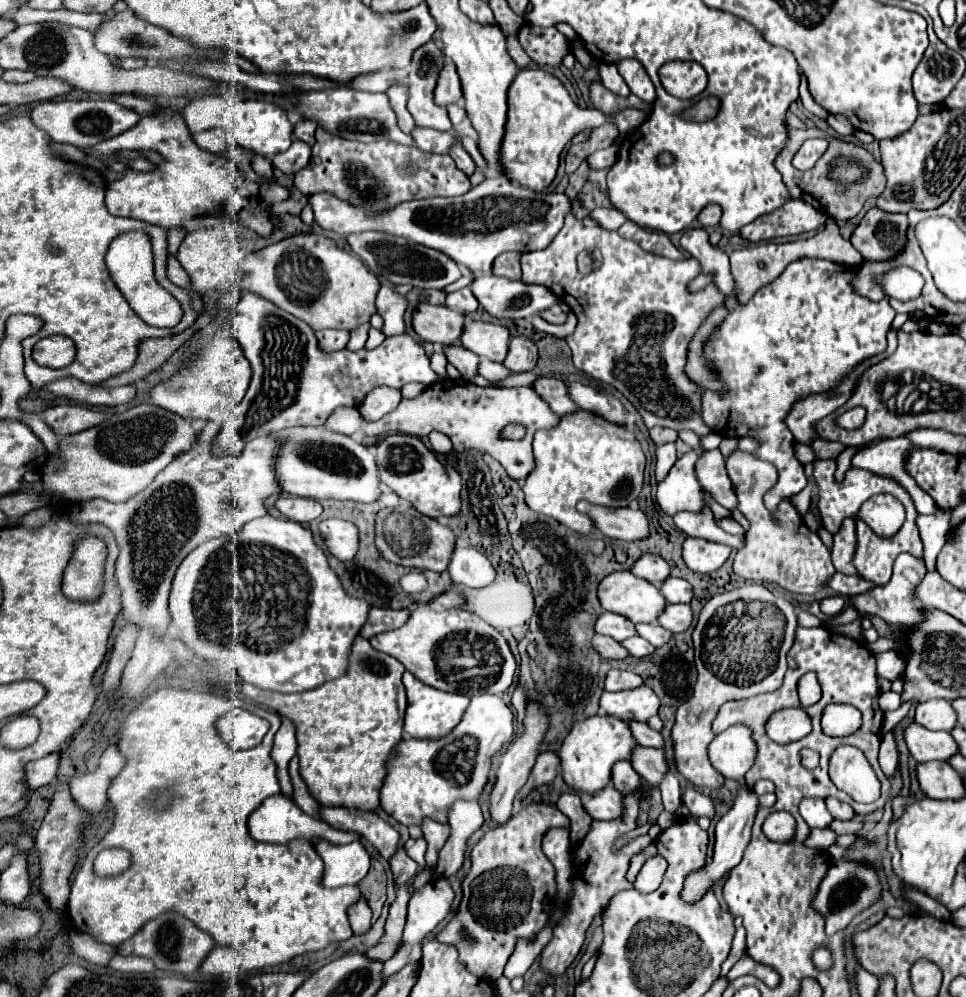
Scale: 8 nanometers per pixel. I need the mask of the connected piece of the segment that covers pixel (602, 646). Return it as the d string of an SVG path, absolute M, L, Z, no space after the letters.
M594 635L592 645L596 647L596 651L604 657L604 659L626 659L630 653L614 639L608 639L604 635Z

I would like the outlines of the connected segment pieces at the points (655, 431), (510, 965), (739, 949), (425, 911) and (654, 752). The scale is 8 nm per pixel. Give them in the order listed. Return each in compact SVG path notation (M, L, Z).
M652 427L652 429L650 429L650 437L652 437L652 441L654 441L656 445L666 443L666 441L676 441L676 439L678 439L676 431L664 429L664 427Z
M546 925L544 929L538 931L534 939L518 939L516 949L504 967L504 977L514 979L518 975L524 975L532 967L544 945L550 941L550 937L552 937L552 927Z
M736 917L736 939L734 939L734 947L732 947L728 959L722 963L722 973L720 975L728 975L730 967L744 955L744 951L746 951L746 929L742 927L742 919Z
M436 879L430 887L424 887L422 891L412 895L410 905L408 905L408 921L406 921L406 929L404 929L404 937L402 937L404 943L398 949L398 953L384 963L384 971L388 971L388 975L400 971L408 963L418 963L420 961L420 957L422 957L420 949L422 949L424 941L438 927L438 923L442 923L448 917L452 901L454 901L454 889L448 883L448 879Z
M636 747L630 763L632 763L632 767L636 767L638 775L642 779L646 779L652 787L658 787L662 777L668 773L668 759L662 749Z

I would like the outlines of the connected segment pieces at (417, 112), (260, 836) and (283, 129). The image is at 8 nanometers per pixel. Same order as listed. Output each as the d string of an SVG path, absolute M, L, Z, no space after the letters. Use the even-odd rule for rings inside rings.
M434 41L424 43L412 53L408 71L408 111L420 127L450 131L452 123L448 119L446 107L438 107L434 103L434 87L444 61L446 57Z
M274 795L272 799L266 799L252 815L250 815L250 821L248 821L248 827L250 827L250 835L256 839L256 841L262 841L262 843L288 843L292 839L312 839L316 835L328 839L330 843L336 843L336 845L346 845L354 839L358 839L356 833L352 831L340 831L324 821L318 821L318 819L312 819L310 815L306 815L302 809L298 809L292 801L284 799L284 795Z
M242 99L238 101L236 113L234 113L234 127L230 129L228 141L242 145L254 151L256 155L274 157L292 145L292 131L294 131L294 125L288 121L284 107L264 99Z

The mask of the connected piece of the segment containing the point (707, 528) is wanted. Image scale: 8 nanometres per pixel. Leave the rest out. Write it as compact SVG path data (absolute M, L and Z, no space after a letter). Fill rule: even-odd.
M704 491L706 495L706 505L702 507L700 513L692 513L692 511L680 511L674 515L674 523L676 527L690 535L690 537L702 537L702 539L708 539L708 541L720 541L720 543L728 543L730 547L734 549L740 549L742 547L742 537L732 537L732 535L726 535L716 523L714 523L714 515L710 511L710 503L712 503L712 497Z

